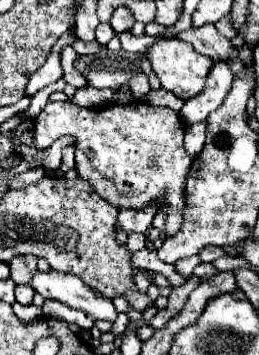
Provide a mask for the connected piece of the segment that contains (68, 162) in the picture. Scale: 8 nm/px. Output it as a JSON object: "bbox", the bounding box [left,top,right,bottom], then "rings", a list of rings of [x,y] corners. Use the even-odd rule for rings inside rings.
{"bbox":[54,146,74,178],"rings":[[[66,146],[64,152],[62,152],[62,164],[60,164],[58,170],[54,170],[54,176],[64,178],[64,174],[72,168],[74,168],[74,146]]]}

